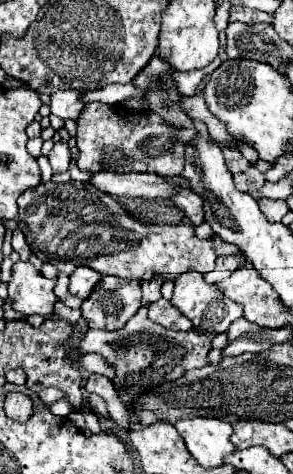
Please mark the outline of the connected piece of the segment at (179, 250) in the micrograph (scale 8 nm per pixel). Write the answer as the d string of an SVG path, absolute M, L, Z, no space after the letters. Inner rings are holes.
M42 182L36 188L28 188L26 192L22 192L22 196L18 198L18 206L20 206L18 228L24 232L32 252L40 260L54 264L66 276L78 264L88 264L98 272L122 278L184 274L188 270L206 274L214 270L218 258L214 250L214 240L198 238L190 224L178 226L142 224L130 218L126 210L111 195L94 188L90 182L66 182L66 184ZM72 196L74 204L70 204ZM78 196L82 196L80 202L76 200ZM106 211L118 211L114 212L118 228L114 228L114 220L106 216Z

